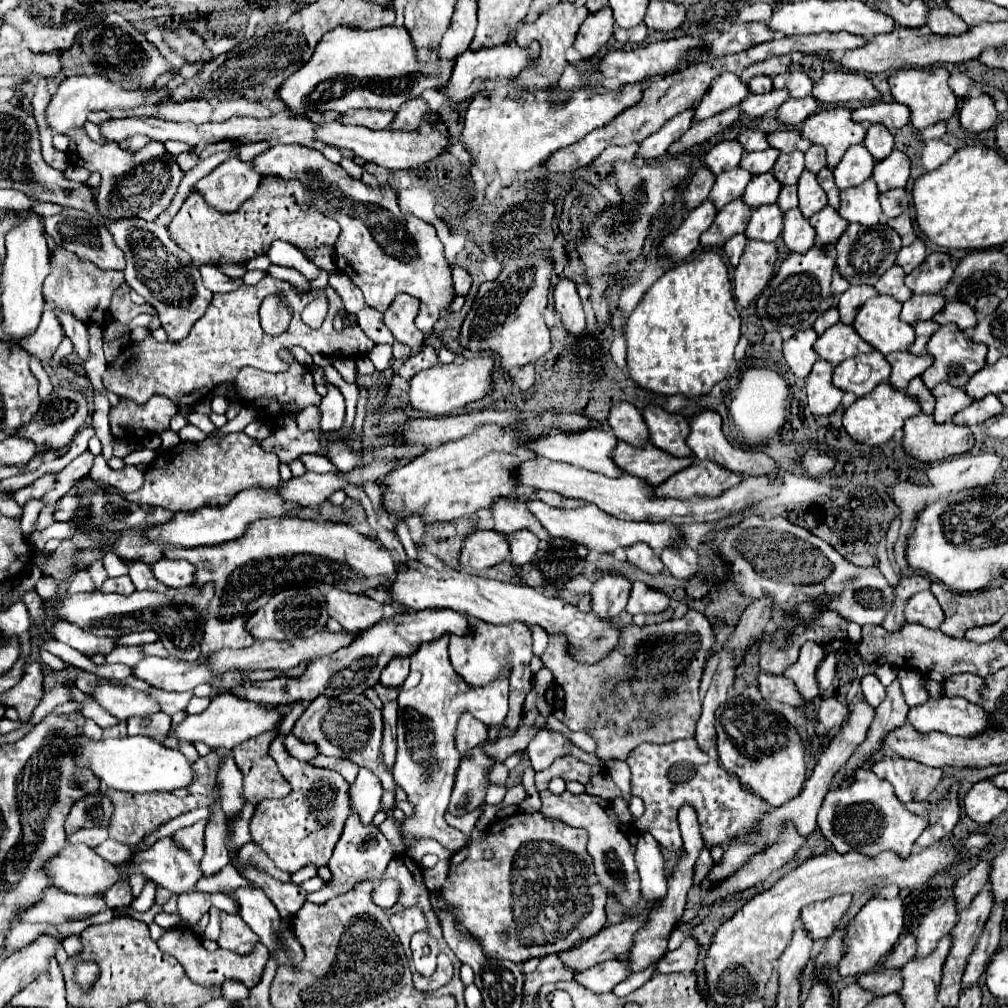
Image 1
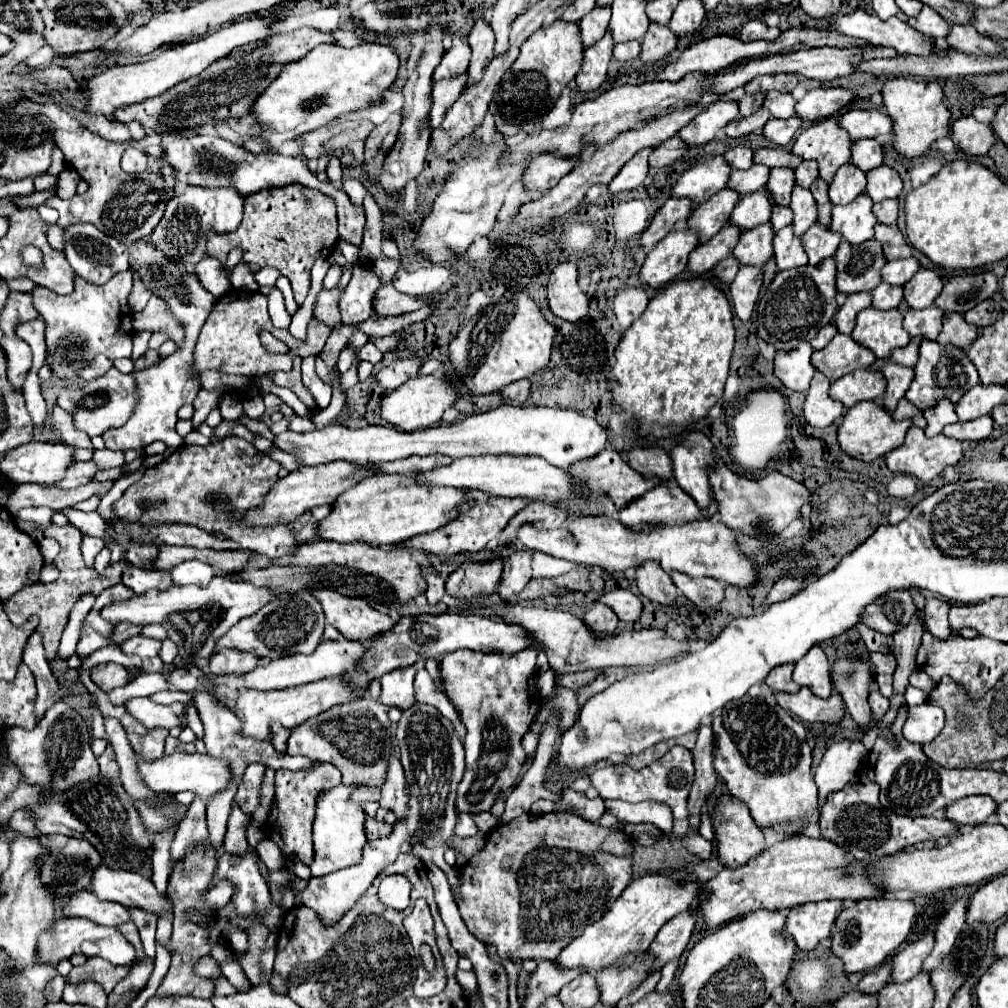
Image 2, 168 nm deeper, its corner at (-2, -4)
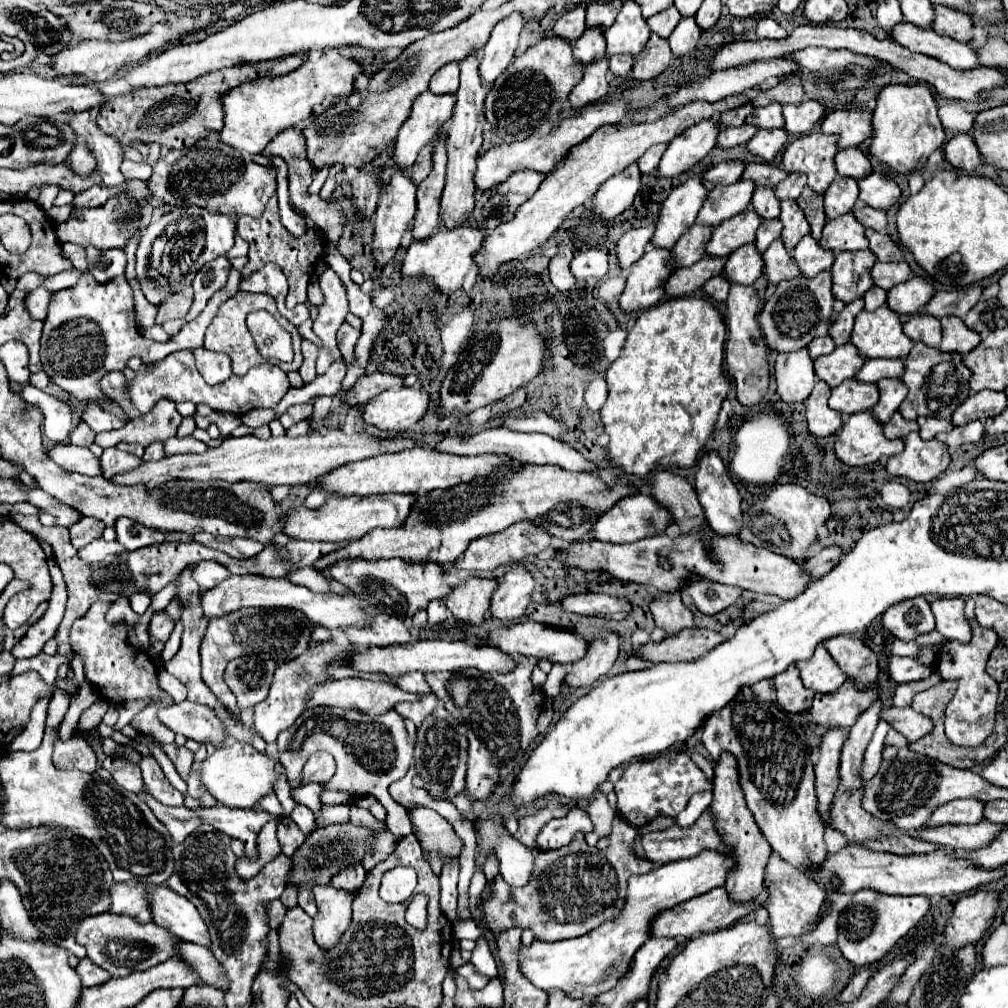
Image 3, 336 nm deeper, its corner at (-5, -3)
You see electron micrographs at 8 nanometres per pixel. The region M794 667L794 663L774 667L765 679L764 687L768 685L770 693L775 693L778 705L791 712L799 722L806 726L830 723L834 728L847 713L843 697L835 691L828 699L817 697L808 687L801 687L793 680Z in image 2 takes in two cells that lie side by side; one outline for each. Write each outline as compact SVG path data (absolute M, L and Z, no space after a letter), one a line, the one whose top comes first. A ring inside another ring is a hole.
M788 663L774 667L773 671L768 674L764 687L768 685L770 687L770 693L784 693L784 694L796 694L801 689L801 685L798 685L793 680L794 663Z
M801 687L796 694L775 692L775 696L780 707L806 726L810 726L809 723L830 723L834 728L847 713L843 697L835 691L828 699L817 697L808 687Z

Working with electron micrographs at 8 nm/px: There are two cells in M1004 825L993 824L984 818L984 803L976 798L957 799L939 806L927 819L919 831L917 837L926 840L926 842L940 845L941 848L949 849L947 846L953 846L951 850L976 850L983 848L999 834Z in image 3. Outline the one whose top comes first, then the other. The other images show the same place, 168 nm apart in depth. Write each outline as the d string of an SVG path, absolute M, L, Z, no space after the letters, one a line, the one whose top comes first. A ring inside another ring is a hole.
M976 798L957 799L939 806L927 819L924 826L968 824L975 825L984 822L984 803Z
M985 819L984 822L975 825L951 824L937 827L923 825L916 835L926 842L940 845L941 848L949 849L947 846L953 846L951 850L976 850L987 846L1003 828L1004 825L993 824Z

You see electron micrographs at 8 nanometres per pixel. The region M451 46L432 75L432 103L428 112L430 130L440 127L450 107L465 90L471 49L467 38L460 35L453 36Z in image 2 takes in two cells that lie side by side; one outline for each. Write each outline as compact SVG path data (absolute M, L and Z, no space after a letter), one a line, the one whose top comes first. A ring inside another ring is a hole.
M454 35L452 47L446 50L442 60L437 65L432 75L432 82L439 82L441 79L455 78L463 75L468 70L471 57L471 49L467 43L467 38Z
M467 73L458 75L455 78L446 78L441 79L439 82L433 82L431 91L432 103L428 112L430 130L440 127L450 107L465 90L466 81Z

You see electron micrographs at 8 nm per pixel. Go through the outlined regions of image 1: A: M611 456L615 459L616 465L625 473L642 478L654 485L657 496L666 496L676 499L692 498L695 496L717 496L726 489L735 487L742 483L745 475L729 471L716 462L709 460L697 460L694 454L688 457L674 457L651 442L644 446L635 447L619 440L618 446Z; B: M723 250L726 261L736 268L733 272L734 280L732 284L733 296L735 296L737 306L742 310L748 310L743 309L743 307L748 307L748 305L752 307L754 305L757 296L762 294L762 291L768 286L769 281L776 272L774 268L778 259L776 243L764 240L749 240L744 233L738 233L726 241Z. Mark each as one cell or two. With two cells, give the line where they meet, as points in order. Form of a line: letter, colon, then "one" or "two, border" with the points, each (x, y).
A: two, border (696, 460), (682, 470), (672, 474), (655, 487)
B: two, border (748, 239), (741, 253), (735, 267)

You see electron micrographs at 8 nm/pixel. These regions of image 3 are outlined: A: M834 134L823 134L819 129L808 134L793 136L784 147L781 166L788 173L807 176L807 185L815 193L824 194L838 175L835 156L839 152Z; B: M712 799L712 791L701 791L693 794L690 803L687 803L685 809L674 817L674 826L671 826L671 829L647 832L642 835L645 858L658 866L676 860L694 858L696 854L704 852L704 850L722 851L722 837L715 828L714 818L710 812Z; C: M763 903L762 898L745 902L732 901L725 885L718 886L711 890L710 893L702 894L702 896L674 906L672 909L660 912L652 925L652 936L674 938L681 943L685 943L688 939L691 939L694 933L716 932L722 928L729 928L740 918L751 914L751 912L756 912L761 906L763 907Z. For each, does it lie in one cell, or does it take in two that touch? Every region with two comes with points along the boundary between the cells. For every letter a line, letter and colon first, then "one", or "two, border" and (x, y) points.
A: one
B: two, border (709, 809), (688, 826), (674, 825)
C: one

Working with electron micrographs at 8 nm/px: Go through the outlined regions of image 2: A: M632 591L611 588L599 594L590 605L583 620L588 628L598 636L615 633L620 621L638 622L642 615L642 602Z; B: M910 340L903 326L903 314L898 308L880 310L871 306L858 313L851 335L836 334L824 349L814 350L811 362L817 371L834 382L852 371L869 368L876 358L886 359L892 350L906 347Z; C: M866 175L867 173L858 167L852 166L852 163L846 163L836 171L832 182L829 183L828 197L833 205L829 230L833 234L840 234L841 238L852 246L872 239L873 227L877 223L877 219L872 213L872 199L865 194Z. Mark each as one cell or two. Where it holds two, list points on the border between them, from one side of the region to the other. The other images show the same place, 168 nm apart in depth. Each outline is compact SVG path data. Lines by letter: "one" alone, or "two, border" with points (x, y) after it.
A: two, border (596, 602), (609, 606), (619, 621)
B: two, border (851, 335), (861, 346), (865, 346), (876, 357)
C: two, border (864, 193), (862, 192), (843, 205), (833, 206)

